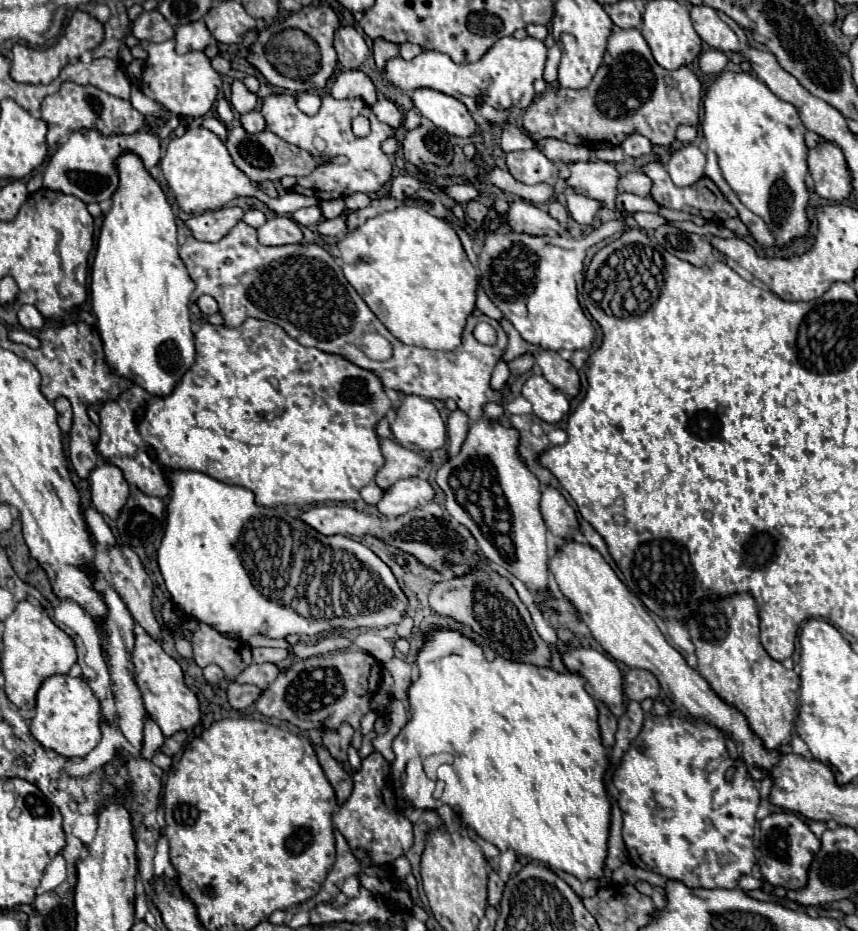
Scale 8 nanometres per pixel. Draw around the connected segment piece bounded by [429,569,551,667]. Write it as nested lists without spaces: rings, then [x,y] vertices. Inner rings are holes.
[[[477,569],[465,577],[441,581],[429,593],[429,607],[441,617],[449,617],[469,627],[481,647],[485,647],[489,659],[503,657],[517,663],[533,663],[535,667],[549,667],[549,645],[535,631],[531,615],[521,603],[509,579],[501,577],[499,573],[489,571],[487,575],[481,575],[481,571]]]

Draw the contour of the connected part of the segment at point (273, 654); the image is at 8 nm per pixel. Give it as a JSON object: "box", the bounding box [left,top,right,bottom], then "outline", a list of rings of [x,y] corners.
{"box":[253,647,287,663],"outline":[[[265,647],[253,649],[253,661],[255,663],[279,663],[285,657],[287,657],[285,649],[265,649]]]}

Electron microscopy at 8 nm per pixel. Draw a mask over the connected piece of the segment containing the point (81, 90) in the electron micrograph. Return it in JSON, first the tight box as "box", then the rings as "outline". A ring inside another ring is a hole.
{"box":[41,81,145,145],"outline":[[[73,81],[61,83],[55,95],[47,95],[41,105],[41,117],[47,121],[47,143],[55,145],[79,129],[97,129],[103,135],[131,135],[145,127],[145,117],[131,105],[131,101],[117,99],[93,85],[77,85]]]}

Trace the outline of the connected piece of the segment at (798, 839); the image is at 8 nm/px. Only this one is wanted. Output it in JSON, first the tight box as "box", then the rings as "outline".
{"box":[757,813,821,891],"outline":[[[771,813],[757,825],[757,865],[761,871],[761,879],[769,885],[781,885],[785,889],[799,891],[807,883],[809,865],[813,855],[819,851],[821,841],[811,833],[811,829],[795,815],[795,813]]]}

